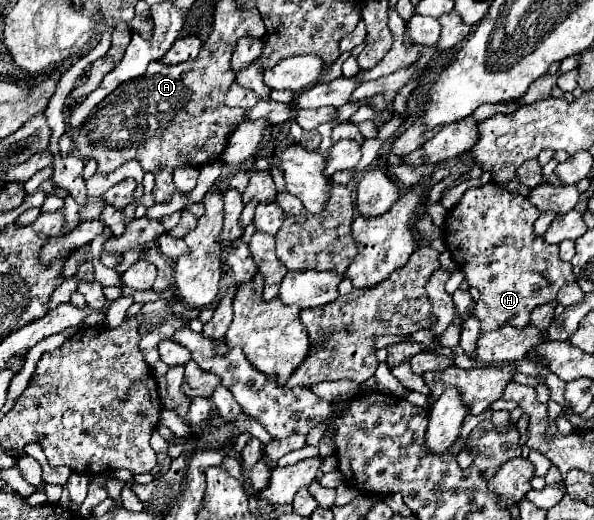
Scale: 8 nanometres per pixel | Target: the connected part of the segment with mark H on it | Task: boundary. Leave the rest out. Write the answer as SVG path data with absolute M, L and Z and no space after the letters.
M492 183L468 189L460 203L446 213L446 245L466 281L474 283L480 291L480 299L474 307L474 317L480 321L482 333L500 329L504 323L524 327L534 307L554 301L560 287L574 283L572 265L558 257L558 245L544 243L544 237L534 233L534 221L538 217L540 211L530 203L528 197L510 193Z

